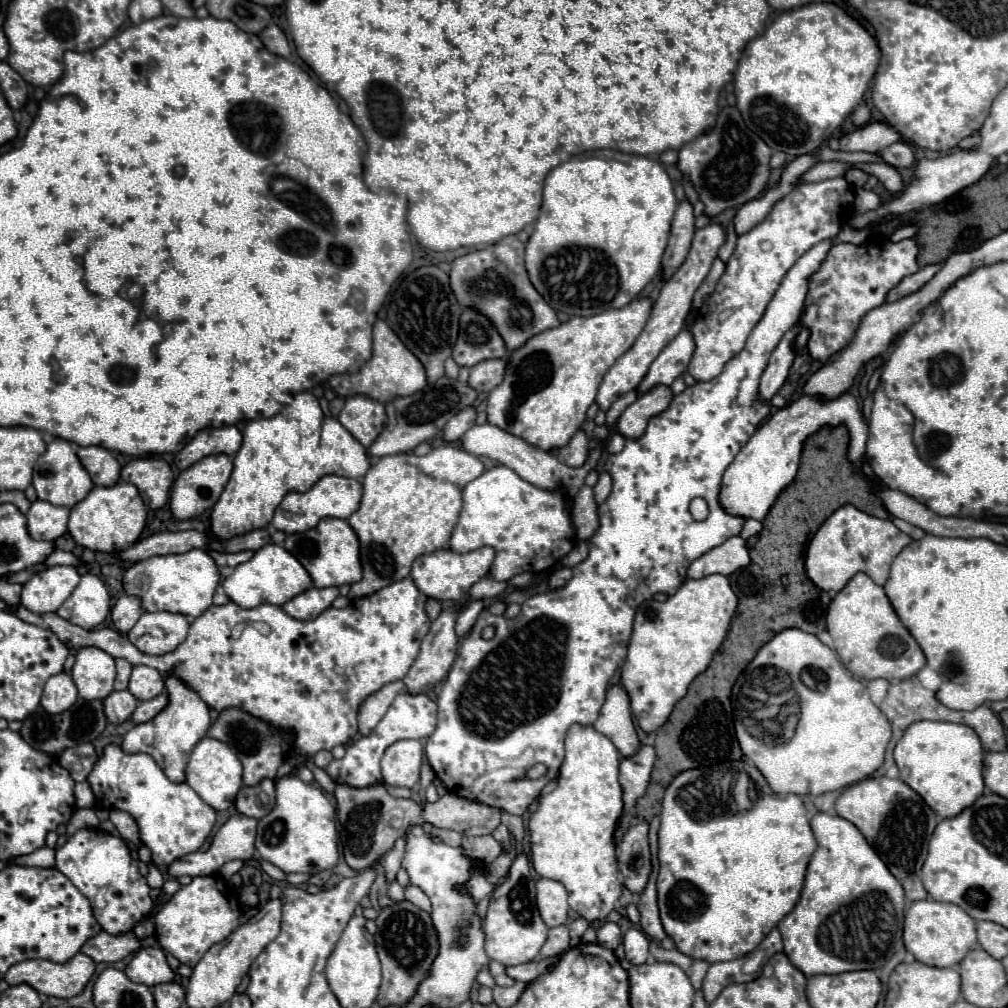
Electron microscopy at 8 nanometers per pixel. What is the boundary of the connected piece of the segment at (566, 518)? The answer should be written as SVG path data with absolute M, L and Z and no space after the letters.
M496 465L484 471L474 481L470 481L462 491L462 501L464 505L462 505L462 511L460 511L460 517L458 517L458 523L454 527L448 547L450 551L456 551L456 553L468 553L486 545L494 547L495 560L490 569L490 575L497 581L502 581L502 583L510 581L514 575L522 571L534 571L534 573L548 571L550 567L554 567L554 563L562 561L564 555L570 553L570 549L574 547L572 545L574 527L570 523L570 513L564 507L564 495L538 489L504 465Z

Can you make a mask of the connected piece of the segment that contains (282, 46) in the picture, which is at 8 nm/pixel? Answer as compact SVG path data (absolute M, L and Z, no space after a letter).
M270 25L266 27L266 31L262 31L258 35L262 39L262 43L266 45L266 49L274 55L282 55L282 57L290 57L290 45L288 39L284 35L284 31L278 25Z

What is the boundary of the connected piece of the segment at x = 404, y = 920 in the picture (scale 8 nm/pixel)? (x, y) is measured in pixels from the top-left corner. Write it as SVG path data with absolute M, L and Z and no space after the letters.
M400 901L392 907L380 909L376 925L378 933L374 935L374 939L382 963L382 985L378 993L378 1003L406 1005L416 995L422 979L430 975L430 967L438 957L438 933L434 931L430 915L412 905L410 901Z

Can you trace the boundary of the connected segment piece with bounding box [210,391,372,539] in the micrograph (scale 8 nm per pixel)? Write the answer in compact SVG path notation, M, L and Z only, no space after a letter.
M310 391L298 393L294 401L276 417L270 419L254 419L246 425L244 429L244 441L240 451L234 457L234 471L230 475L230 481L220 495L218 503L212 509L210 515L210 529L216 539L232 539L238 535L246 535L254 529L262 529L272 521L274 509L280 505L280 501L288 493L304 493L308 491L320 477L334 473L342 477L352 477L352 479L362 479L366 471L370 469L372 461L370 455L366 455L366 449L358 439L354 439L338 419L326 417L316 401L316 397Z

